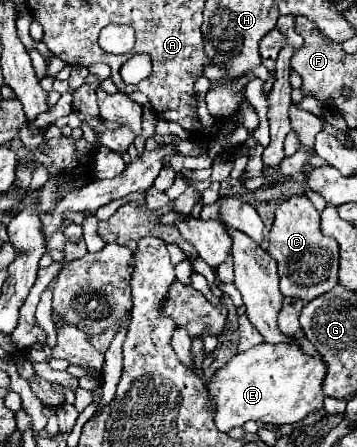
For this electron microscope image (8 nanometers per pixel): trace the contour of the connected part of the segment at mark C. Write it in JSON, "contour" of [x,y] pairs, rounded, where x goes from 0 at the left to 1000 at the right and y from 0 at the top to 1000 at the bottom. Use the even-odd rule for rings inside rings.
{"contour":[[[852,434],[812,438],[773,465],[745,564],[779,591],[784,649],[796,662],[868,676],[947,635],[947,541],[902,523],[896,474]]]}

